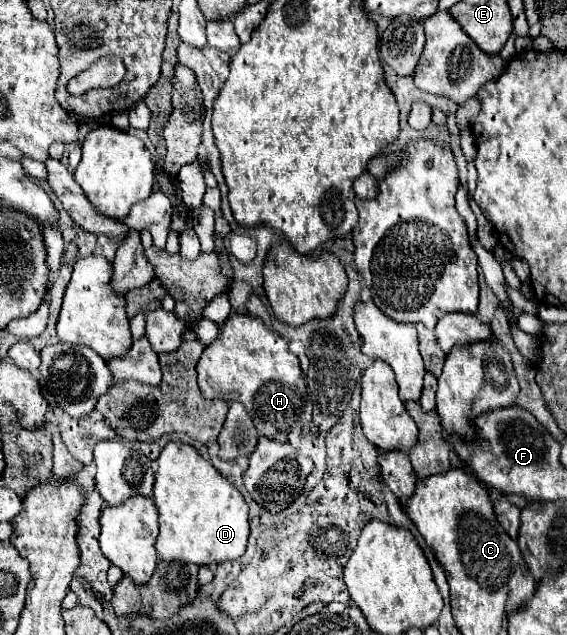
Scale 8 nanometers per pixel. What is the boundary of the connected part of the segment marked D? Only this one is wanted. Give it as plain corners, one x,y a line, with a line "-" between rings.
170,441
156,459
154,503
160,511
156,551
162,559
214,565
240,559
248,543
248,505
242,493
192,445

